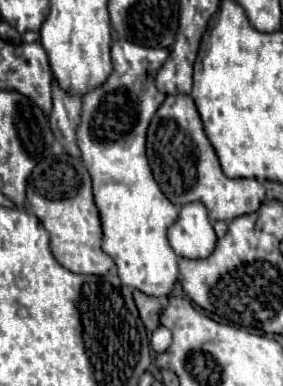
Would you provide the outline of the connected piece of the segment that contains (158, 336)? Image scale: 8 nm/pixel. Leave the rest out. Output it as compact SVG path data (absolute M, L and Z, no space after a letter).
M158 326L154 330L152 338L150 338L150 344L152 344L152 348L154 348L156 354L164 352L170 346L170 342L172 342L172 332L168 328L164 328L164 326Z

